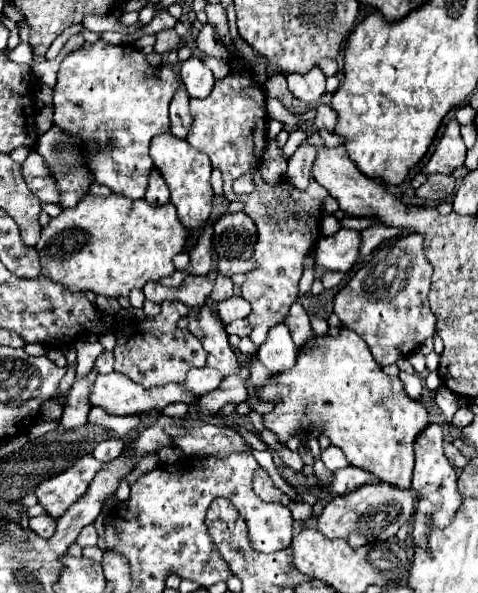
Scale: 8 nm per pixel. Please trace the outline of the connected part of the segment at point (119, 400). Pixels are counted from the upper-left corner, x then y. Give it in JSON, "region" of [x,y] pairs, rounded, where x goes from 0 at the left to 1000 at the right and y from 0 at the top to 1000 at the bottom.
{"region":[[[230,627],[230,631],[205,631],[201,644],[188,654],[188,668],[184,668],[192,685],[209,685],[218,688],[226,698],[234,702],[264,702],[264,698],[280,698],[280,695],[310,695],[310,691],[339,691],[360,678],[389,678],[389,681],[414,681],[414,671],[397,668],[397,661],[389,661],[389,654],[381,654],[377,648],[347,648],[339,654],[314,654],[301,658],[297,651],[280,648],[272,637],[247,631],[247,627]]]}

